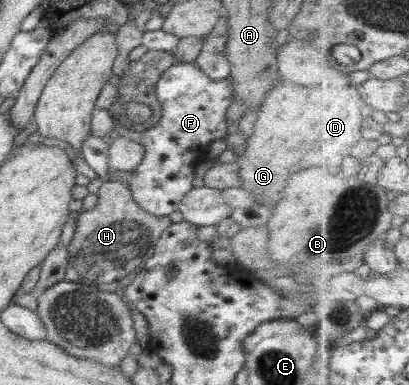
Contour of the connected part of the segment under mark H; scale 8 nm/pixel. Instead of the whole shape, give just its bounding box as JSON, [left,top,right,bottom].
[64,181,171,292]

